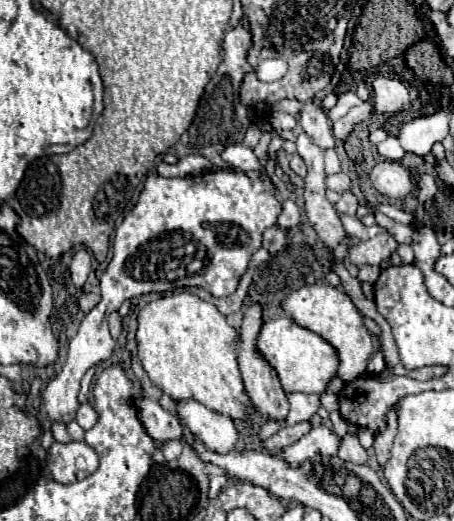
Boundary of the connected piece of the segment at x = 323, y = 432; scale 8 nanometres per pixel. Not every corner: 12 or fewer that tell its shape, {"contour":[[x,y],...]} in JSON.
{"contour":[[327,425],[313,427],[285,447],[281,459],[299,467],[307,459],[337,455],[341,439]]}

